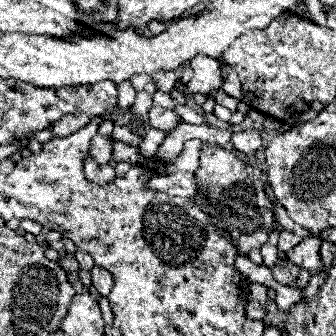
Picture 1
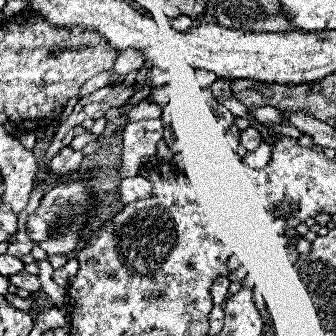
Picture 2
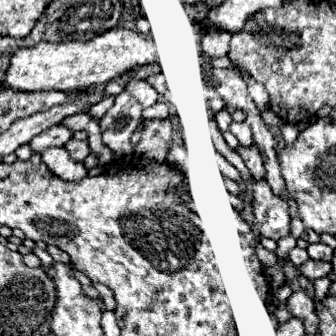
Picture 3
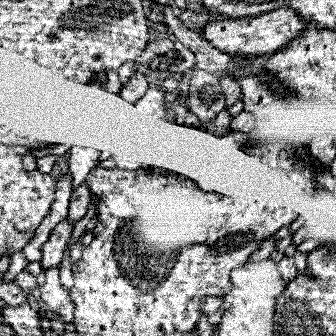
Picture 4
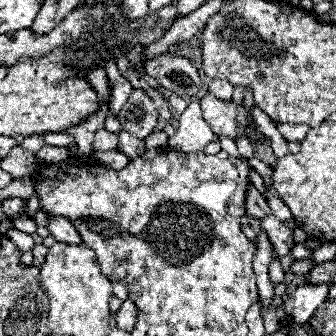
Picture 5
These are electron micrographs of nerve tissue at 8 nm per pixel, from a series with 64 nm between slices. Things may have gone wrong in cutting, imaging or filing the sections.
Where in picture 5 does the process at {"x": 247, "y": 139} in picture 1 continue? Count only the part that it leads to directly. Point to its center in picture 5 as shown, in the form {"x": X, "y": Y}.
{"x": 257, "y": 208}

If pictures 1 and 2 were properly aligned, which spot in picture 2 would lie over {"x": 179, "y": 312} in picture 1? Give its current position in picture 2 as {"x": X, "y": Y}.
{"x": 136, "y": 320}

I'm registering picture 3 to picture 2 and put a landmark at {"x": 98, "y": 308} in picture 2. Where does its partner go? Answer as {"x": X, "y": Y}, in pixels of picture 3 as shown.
{"x": 210, "y": 302}

